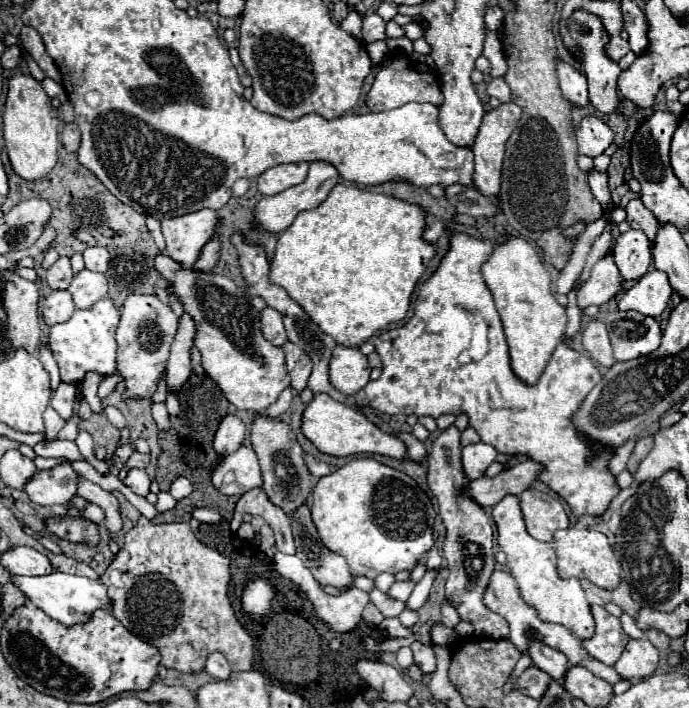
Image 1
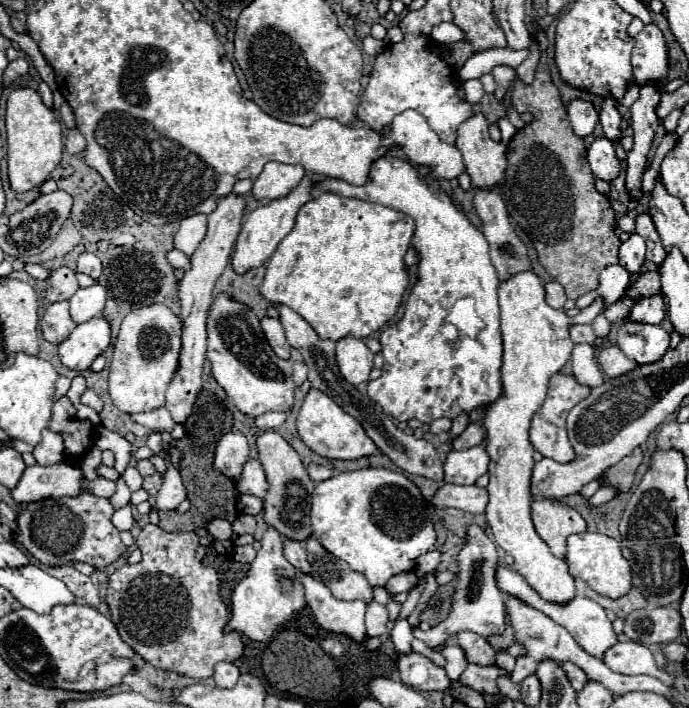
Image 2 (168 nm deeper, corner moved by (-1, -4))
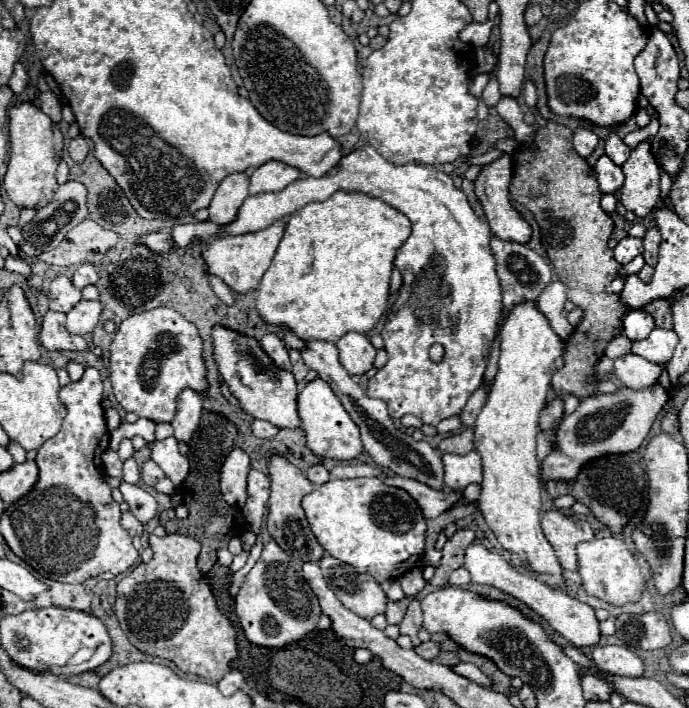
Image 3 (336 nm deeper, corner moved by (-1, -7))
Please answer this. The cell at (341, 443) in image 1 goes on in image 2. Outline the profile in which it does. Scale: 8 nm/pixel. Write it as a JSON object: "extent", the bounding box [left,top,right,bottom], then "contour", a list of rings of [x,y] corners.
{"extent":[296,389,380,460],"contour":[[[310,389],[310,393],[306,395],[306,399],[300,407],[298,419],[296,419],[296,427],[298,427],[300,439],[314,453],[318,453],[326,459],[353,460],[380,453],[380,449],[376,449],[376,443],[366,435],[364,427],[318,389]]]}

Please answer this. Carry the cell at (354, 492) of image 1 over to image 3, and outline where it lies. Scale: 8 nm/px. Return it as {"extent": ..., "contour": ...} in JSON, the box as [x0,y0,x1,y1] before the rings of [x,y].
{"extent":[302,478,426,582],"contour":[[[332,478],[326,484],[318,486],[314,492],[310,492],[308,496],[304,496],[302,508],[306,512],[308,524],[316,540],[330,556],[354,566],[358,572],[374,576],[378,582],[404,576],[404,572],[414,568],[414,564],[424,554],[426,522],[418,504],[412,500],[412,496],[408,496],[408,492],[386,486],[380,478],[354,478],[354,480]]]}

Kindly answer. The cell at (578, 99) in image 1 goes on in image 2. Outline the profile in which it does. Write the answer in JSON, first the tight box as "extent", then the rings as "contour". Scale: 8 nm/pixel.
{"extent":[568,99,598,137],"contour":[[[572,99],[568,103],[568,119],[572,123],[574,133],[580,137],[586,137],[594,131],[594,125],[598,123],[598,113],[590,101]]]}

